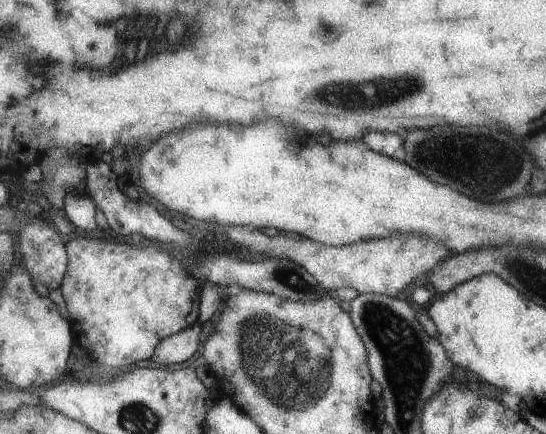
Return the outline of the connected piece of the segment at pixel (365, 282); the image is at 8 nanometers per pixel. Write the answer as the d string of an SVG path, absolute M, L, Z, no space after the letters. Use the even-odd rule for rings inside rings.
M224 226L224 236L250 252L262 252L263 256L275 259L290 259L302 265L319 280L326 291L336 291L342 287L352 287L361 294L376 293L396 297L412 284L420 274L428 274L444 259L448 258L448 247L430 237L418 235L395 235L369 241L358 241L349 245L325 245L318 241L285 237L270 237L261 229L250 230L246 226Z

